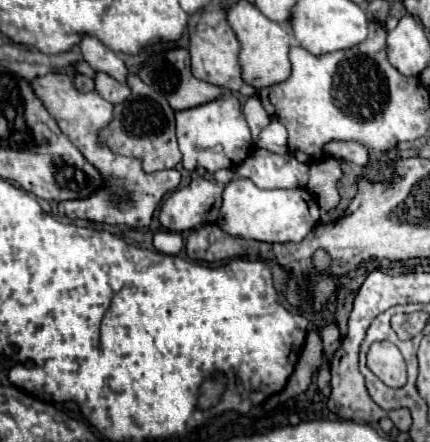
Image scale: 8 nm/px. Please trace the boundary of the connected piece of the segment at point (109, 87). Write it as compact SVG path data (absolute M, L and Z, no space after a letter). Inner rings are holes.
M103 72L95 74L95 90L97 90L107 102L111 102L111 104L119 104L119 102L123 102L123 100L129 96L127 84L117 82L117 80L113 80L111 76L107 76L107 74L103 74Z

